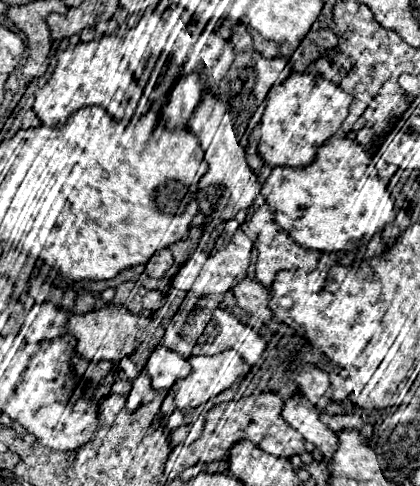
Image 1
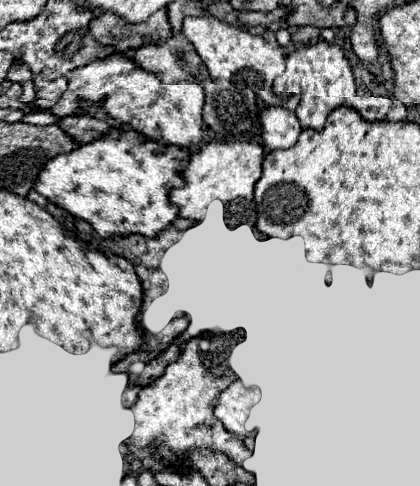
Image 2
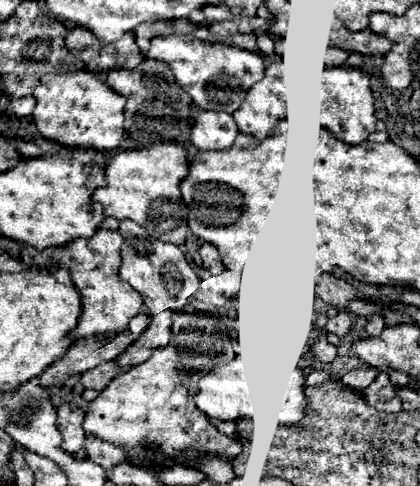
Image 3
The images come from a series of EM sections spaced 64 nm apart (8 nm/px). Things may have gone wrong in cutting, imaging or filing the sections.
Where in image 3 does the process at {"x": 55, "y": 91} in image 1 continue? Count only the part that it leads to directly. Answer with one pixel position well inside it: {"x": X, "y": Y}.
{"x": 335, "y": 99}

